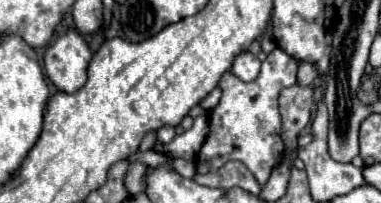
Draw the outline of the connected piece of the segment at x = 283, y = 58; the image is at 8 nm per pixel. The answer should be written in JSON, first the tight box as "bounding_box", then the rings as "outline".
{"bounding_box":[196,47,300,185],"outline":[[[276,47],[272,53],[268,53],[266,61],[262,63],[262,71],[252,83],[244,83],[238,77],[234,77],[230,71],[222,75],[220,89],[222,97],[209,114],[209,133],[196,155],[196,169],[198,173],[208,173],[220,169],[226,161],[244,161],[244,165],[254,173],[256,181],[264,185],[270,177],[272,167],[276,167],[282,161],[284,155],[284,143],[282,143],[282,119],[278,111],[278,95],[284,87],[296,83],[296,71],[300,61],[290,57],[282,47]]]}

